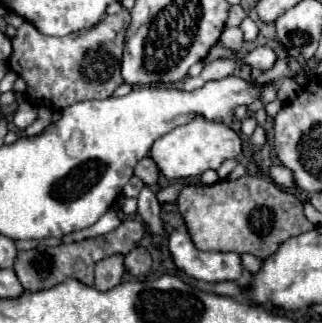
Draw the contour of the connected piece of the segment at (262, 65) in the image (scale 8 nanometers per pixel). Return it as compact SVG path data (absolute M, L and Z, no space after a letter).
M260 46L260 48L254 48L246 58L244 58L244 62L248 62L252 68L256 68L256 70L268 70L268 68L272 68L274 64L276 64L276 60L278 60L278 54L272 50L272 48L268 48L268 46Z

